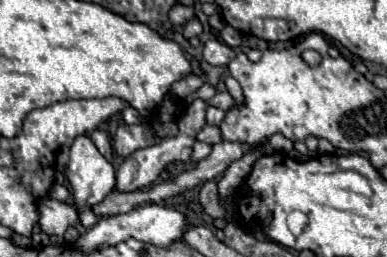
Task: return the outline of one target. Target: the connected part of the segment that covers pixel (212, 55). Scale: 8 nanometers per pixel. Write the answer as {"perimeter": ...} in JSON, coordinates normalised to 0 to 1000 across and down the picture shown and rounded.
{"perimeter":[[[540,156],[525,187],[525,226],[550,257],[587,257],[607,226],[607,195],[566,156]]]}

